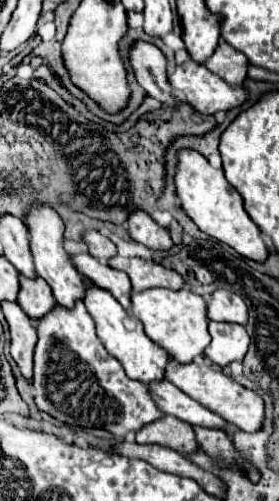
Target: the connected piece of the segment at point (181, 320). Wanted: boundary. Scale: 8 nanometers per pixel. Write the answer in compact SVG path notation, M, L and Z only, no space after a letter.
M150 288L144 292L132 294L132 314L142 320L144 332L152 342L168 350L168 354L178 360L180 364L192 362L196 356L200 356L208 342L210 334L206 330L208 318L204 314L206 302L202 296L194 294L192 290L168 290L168 288Z

